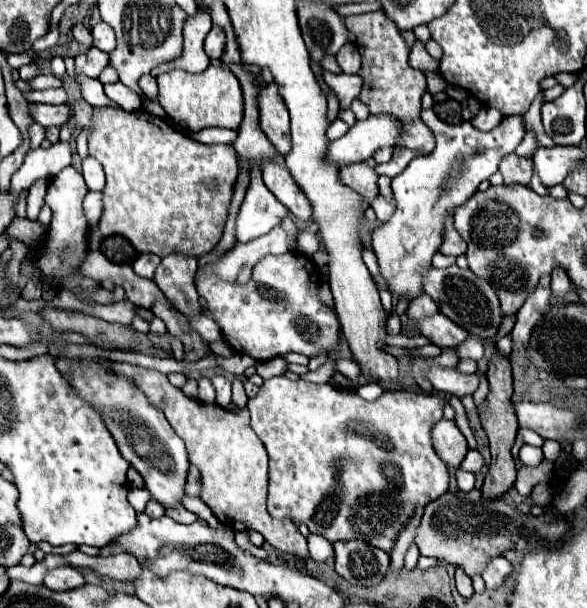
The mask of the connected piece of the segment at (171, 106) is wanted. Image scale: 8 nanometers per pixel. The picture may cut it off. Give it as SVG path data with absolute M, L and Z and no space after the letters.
M209 65L203 73L187 73L173 69L157 77L159 97L157 101L165 113L185 129L197 133L207 127L227 127L237 129L243 121L243 93L237 77L227 67Z

